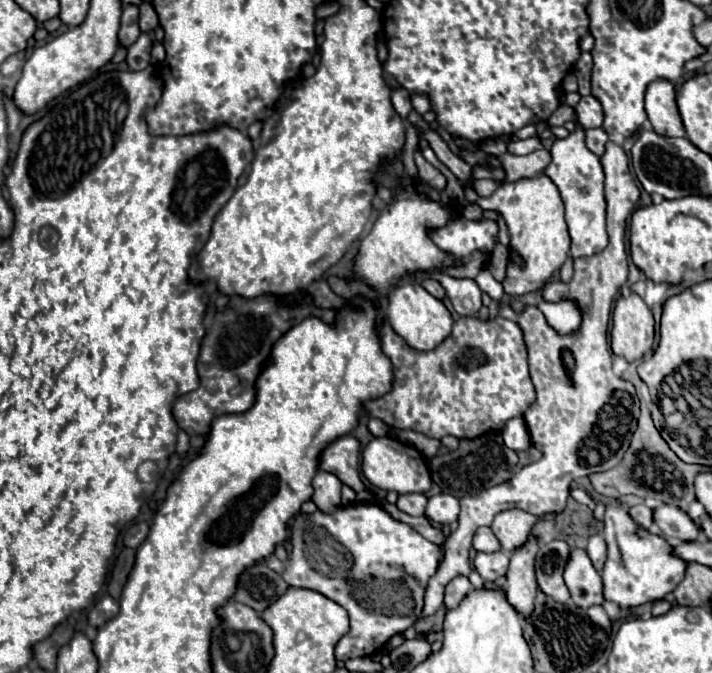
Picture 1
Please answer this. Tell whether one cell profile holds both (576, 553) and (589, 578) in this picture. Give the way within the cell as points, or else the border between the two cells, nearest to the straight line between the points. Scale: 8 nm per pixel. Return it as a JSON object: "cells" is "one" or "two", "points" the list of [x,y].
{"cells":"one","points":[[586,566]]}

